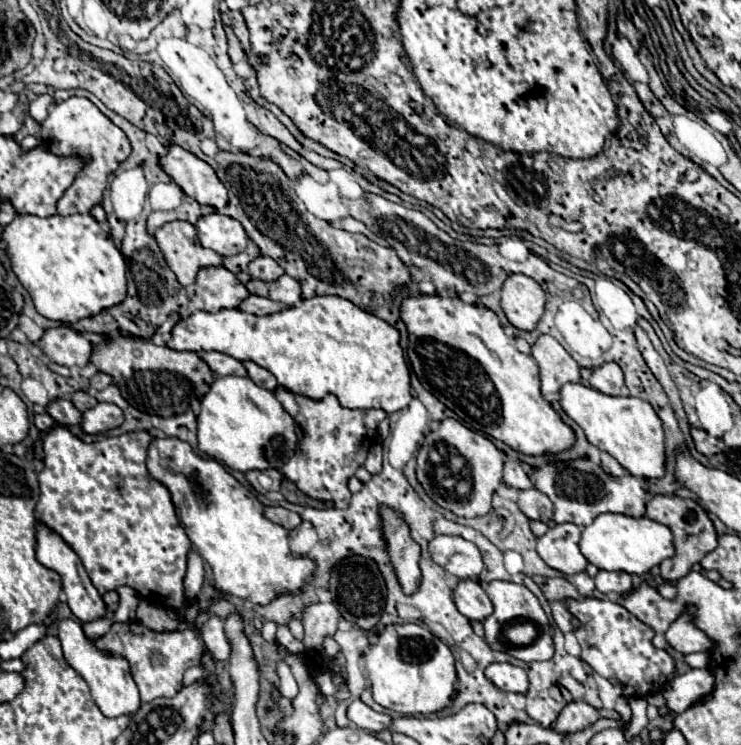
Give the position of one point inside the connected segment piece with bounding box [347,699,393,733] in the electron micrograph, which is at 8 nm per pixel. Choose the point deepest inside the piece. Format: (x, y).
(362, 715)

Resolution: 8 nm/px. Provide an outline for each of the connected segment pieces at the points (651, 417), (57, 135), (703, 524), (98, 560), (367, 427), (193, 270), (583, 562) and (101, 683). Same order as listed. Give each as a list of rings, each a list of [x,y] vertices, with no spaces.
[[[567,383],[561,389],[559,403],[585,431],[587,441],[615,457],[633,477],[659,479],[665,475],[665,431],[649,403],[637,397],[611,397],[581,383]]]
[[[71,97],[61,103],[53,103],[49,107],[49,117],[41,123],[41,141],[55,155],[89,155],[91,163],[87,163],[77,175],[75,183],[65,191],[65,195],[57,203],[59,215],[73,213],[91,213],[95,205],[103,203],[103,191],[107,185],[107,177],[131,155],[131,145],[125,133],[113,125],[89,99]]]
[[[653,495],[647,501],[647,517],[673,531],[675,557],[665,559],[659,565],[661,567],[661,577],[669,583],[675,583],[681,577],[685,577],[695,563],[699,563],[707,553],[711,553],[717,547],[717,531],[711,523],[709,515],[693,499],[683,499],[683,497],[677,497],[677,495]]]
[[[53,427],[43,437],[45,469],[39,473],[41,497],[35,509],[35,519],[63,537],[63,541],[79,555],[89,579],[103,595],[121,585],[135,589],[145,601],[167,609],[185,607],[183,577],[187,569],[187,553],[191,541],[187,539],[175,507],[169,499],[169,491],[155,479],[149,479],[145,467],[147,447],[153,437],[147,431],[123,433],[123,437],[105,437],[91,445],[77,439],[65,427]]]
[[[277,389],[275,397],[303,431],[303,437],[299,437],[299,449],[303,453],[291,457],[283,465],[281,473],[291,479],[305,495],[321,501],[333,501],[335,507],[345,509],[351,499],[347,479],[353,477],[355,471],[365,463],[367,451],[377,439],[377,425],[387,415],[377,409],[345,409],[339,405],[335,395],[313,401],[313,405],[309,405],[307,397],[289,389]]]
[[[171,221],[157,229],[155,239],[163,251],[163,257],[171,271],[177,275],[177,281],[183,287],[189,287],[197,279],[201,267],[221,267],[223,257],[215,251],[201,247],[197,231],[187,221]]]
[[[555,525],[543,537],[539,537],[537,553],[549,567],[561,571],[563,575],[583,573],[587,567],[587,559],[579,551],[579,539],[581,531],[577,525]]]
[[[65,619],[59,623],[59,641],[61,641],[63,655],[65,655],[67,663],[87,681],[91,695],[105,717],[121,717],[121,715],[131,717],[141,707],[139,691],[137,691],[137,685],[131,677],[131,671],[129,671],[129,665],[125,659],[105,655],[99,649],[95,649],[93,641],[89,641],[85,637],[81,625],[71,619]]]

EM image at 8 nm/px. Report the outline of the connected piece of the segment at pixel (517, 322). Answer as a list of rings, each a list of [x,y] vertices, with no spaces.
[[[509,275],[501,289],[501,307],[511,325],[533,331],[545,313],[545,291],[527,275]]]

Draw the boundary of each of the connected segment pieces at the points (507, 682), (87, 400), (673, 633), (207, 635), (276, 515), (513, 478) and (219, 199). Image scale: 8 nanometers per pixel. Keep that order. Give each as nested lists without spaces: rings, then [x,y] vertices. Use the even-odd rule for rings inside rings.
[[[491,663],[485,669],[485,677],[501,691],[527,693],[527,687],[529,687],[527,673],[521,667],[515,667],[511,663]]]
[[[77,391],[77,393],[73,393],[73,397],[71,397],[71,401],[73,401],[73,405],[75,405],[75,407],[77,407],[77,409],[79,409],[81,413],[97,405],[97,399],[95,399],[93,395],[89,395],[89,393],[85,393],[85,391]]]
[[[689,607],[685,615],[681,615],[665,633],[669,647],[673,647],[683,655],[695,653],[695,651],[709,651],[713,645],[711,639],[691,623],[691,617],[693,617],[693,609]]]
[[[211,615],[211,619],[201,625],[201,637],[205,641],[205,647],[213,653],[215,661],[229,661],[231,647],[229,647],[229,639],[225,639],[223,623],[219,617]]]
[[[265,507],[265,515],[267,515],[273,523],[277,523],[277,525],[281,525],[281,527],[285,527],[285,529],[295,529],[295,527],[299,527],[301,521],[303,521],[297,513],[287,511],[287,509],[283,509],[283,507]]]
[[[507,461],[505,463],[503,483],[507,487],[515,487],[515,489],[531,489],[533,487],[529,475],[523,471],[523,467],[521,467],[519,461]]]
[[[171,145],[169,153],[161,157],[161,167],[197,203],[211,205],[217,211],[229,203],[227,189],[217,179],[215,171],[193,153]]]

